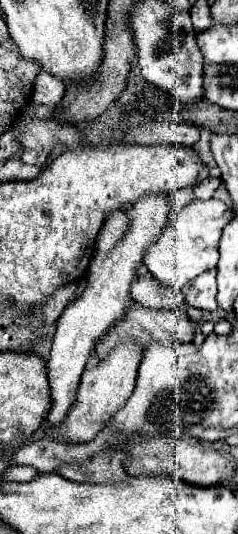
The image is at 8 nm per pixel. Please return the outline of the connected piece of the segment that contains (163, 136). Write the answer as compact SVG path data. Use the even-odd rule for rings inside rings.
M145 123L137 129L131 129L125 135L125 141L131 145L185 145L191 147L199 139L199 129L191 123Z

